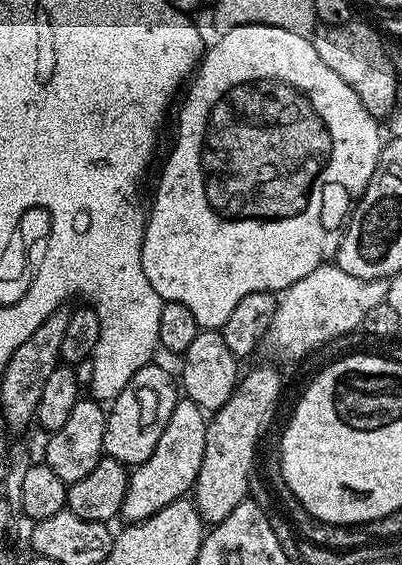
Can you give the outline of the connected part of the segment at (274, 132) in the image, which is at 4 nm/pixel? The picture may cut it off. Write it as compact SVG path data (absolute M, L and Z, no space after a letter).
M244 25L243 27L224 30L220 34L221 38L210 49L208 46L204 50L200 62L188 82L189 94L186 95L185 102L183 102L184 97L180 102L180 105L182 105L181 114L177 117L177 138L174 139L173 150L170 151L169 158L166 159L165 166L161 169L161 178L157 181L157 194L153 197L153 210L150 208L147 213L145 238L143 239L139 263L143 267L143 275L147 275L147 283L151 283L151 287L155 287L155 291L161 296L162 302L183 303L183 307L187 307L187 311L191 311L191 315L195 315L195 319L201 324L202 329L220 330L221 326L227 323L227 319L231 319L231 311L235 311L239 299L244 299L244 297L255 291L267 291L268 293L284 291L299 279L303 279L303 275L311 275L311 271L315 271L315 267L326 264L337 252L337 244L341 241L343 226L354 208L355 199L359 199L363 195L363 191L379 163L383 136L381 137L381 129L377 126L380 125L378 118L372 117L367 111L367 107L363 107L359 95L355 95L355 91L351 91L351 87L347 87L347 83L343 83L343 79L339 79L339 75L335 75L335 71L331 71L331 67L327 67L327 63L323 63L323 59L319 59L319 51L315 51L312 40L306 34L304 37L303 34L296 33L296 31L297 29L293 27L284 29L283 27L271 27L270 25Z

